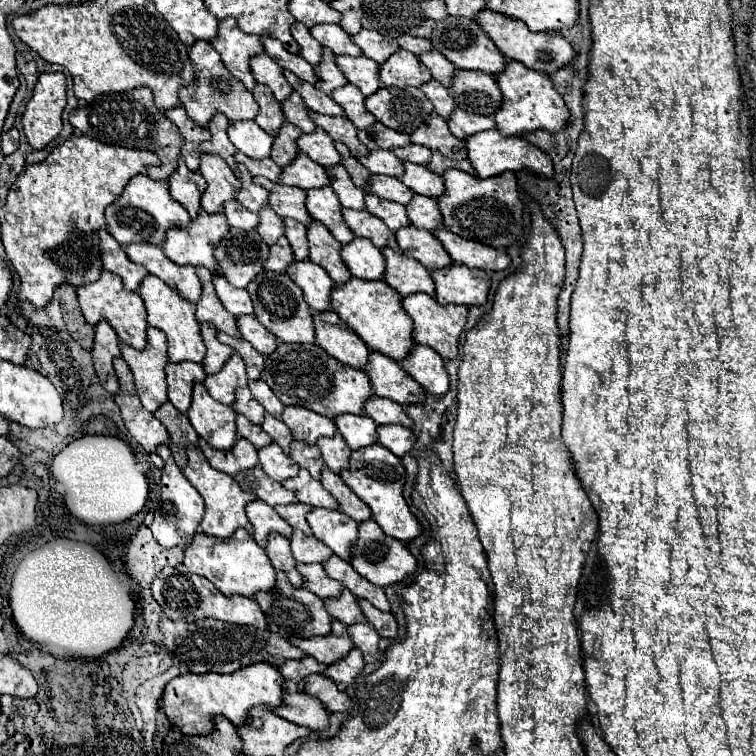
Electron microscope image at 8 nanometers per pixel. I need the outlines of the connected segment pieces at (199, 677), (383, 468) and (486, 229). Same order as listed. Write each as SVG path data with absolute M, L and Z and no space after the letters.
M250 664L232 674L184 674L170 680L162 694L162 708L172 726L188 736L208 736L214 732L216 716L228 718L234 726L246 724L254 706L278 708L284 696L284 678L270 664Z
M374 444L362 450L352 452L350 468L340 472L340 478L350 486L350 490L370 506L374 520L380 524L380 528L388 534L398 538L400 542L410 542L422 534L422 524L418 518L410 512L406 500L404 500L404 480L406 480L406 468L402 466L400 458L394 456L388 448Z
M462 170L444 174L446 192L438 198L444 226L468 240L490 244L496 250L506 250L522 236L522 200L518 196L518 180L514 172L504 172L496 178L478 180Z

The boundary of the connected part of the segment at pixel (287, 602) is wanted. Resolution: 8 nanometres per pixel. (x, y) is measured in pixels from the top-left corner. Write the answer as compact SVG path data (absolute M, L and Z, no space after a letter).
M278 572L278 582L272 592L258 592L254 600L262 608L270 632L276 632L284 638L314 638L314 636L330 636L332 634L332 616L324 608L324 602L308 592L306 588L294 588L284 572Z

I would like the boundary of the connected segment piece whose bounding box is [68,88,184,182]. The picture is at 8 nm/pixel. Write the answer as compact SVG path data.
M136 88L132 92L98 96L92 102L82 102L76 110L70 112L68 120L82 134L92 136L108 146L124 146L124 148L138 148L138 150L154 152L162 160L162 166L148 168L148 176L152 180L168 182L168 178L176 172L184 140L182 140L178 128L166 118L166 114L154 106L150 88Z

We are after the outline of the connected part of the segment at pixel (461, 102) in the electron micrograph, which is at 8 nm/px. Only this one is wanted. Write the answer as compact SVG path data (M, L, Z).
M456 70L456 80L452 82L450 94L458 108L482 116L494 116L504 100L496 78L476 70Z

